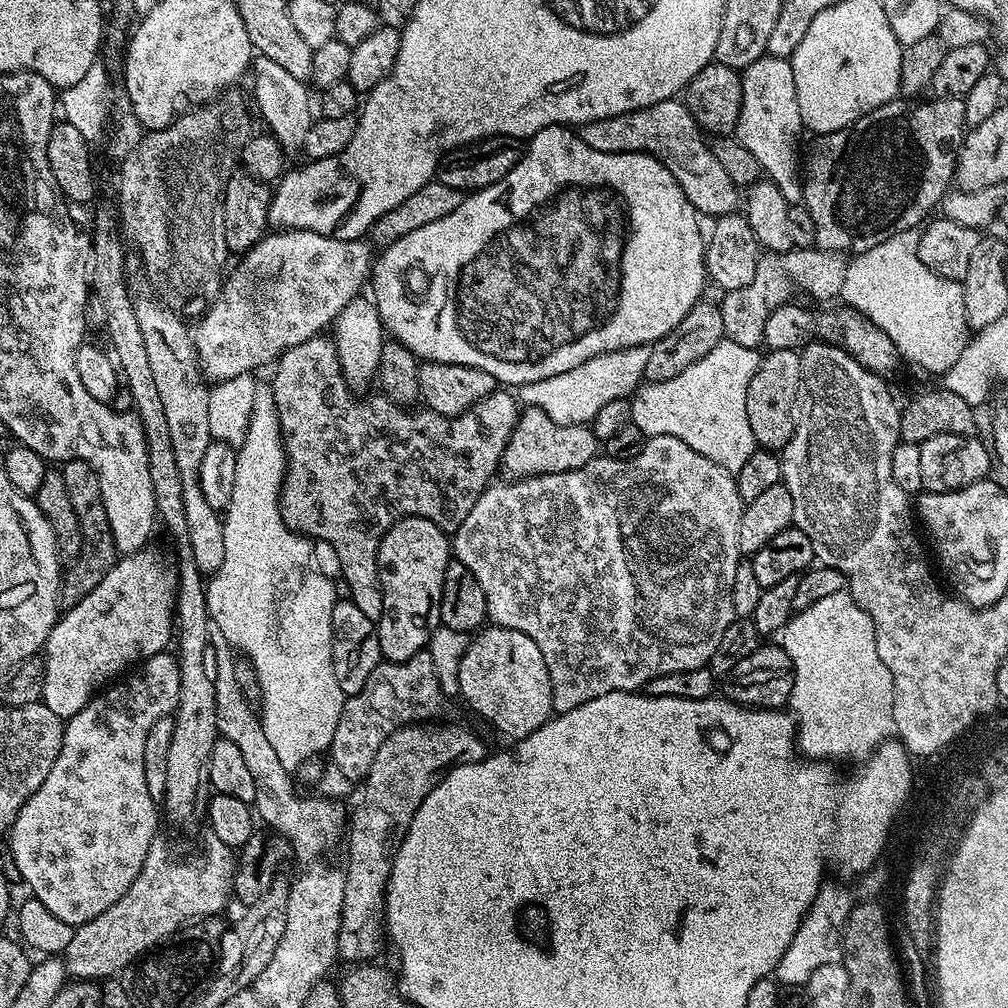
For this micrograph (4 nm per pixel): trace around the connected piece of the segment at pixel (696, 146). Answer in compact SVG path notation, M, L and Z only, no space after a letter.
M679 99L663 100L649 108L639 108L633 112L618 114L614 118L595 120L583 125L578 134L586 146L599 152L649 152L651 156L661 160L674 174L686 198L690 198L701 217L730 216L741 207L742 196L741 193L740 196L736 193L739 192L737 184L730 178L730 174L726 174L718 158L712 156L705 133L696 123L687 103Z

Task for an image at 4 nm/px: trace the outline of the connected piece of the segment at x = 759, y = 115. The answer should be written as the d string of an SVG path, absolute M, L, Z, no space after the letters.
M763 55L740 72L742 110L734 133L737 140L754 158L758 158L767 179L782 190L782 198L791 206L802 200L802 148L800 132L805 131L798 110L798 90L794 86L794 70L788 60Z

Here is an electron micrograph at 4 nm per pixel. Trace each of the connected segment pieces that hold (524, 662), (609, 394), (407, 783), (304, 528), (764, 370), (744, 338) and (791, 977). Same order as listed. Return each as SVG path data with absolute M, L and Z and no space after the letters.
M485 626L469 639L468 648L462 654L458 666L457 680L459 695L481 716L489 720L504 736L512 736L518 741L523 736L534 734L547 720L552 719L552 683L546 670L546 658L542 658L542 650L538 650L538 642L534 638L526 638L522 630L510 630L499 626Z
M650 347L620 348L617 352L608 352L604 356L595 356L566 374L546 376L542 382L521 384L518 388L518 400L521 405L537 408L559 424L587 425L614 398L628 398L636 392L644 380L646 361L650 358Z
M413 722L398 728L378 746L378 754L374 754L374 762L370 762L370 770L359 785L360 793L356 796L356 805L350 808L346 820L346 844L348 840L348 864L344 868L344 893L342 894L342 910L340 911L340 929L336 951L339 959L348 962L368 962L380 952L380 932L382 936L382 913L384 911L384 893L388 879L392 873L392 857L400 848L401 842L410 830L410 822L422 806L426 794L438 786L438 782L450 769L458 764L477 764L489 755L490 748L472 728L464 724L436 724L440 722Z
M324 334L310 338L306 342L298 342L298 346L286 350L280 355L280 359L275 361L275 368L276 373L272 376L270 387L274 394L274 402L280 419L280 435L284 437L284 452L288 455L288 469L284 475L284 487L280 489L280 507L285 521L289 529L301 534L311 534L317 541L319 541L318 539L325 540L336 551L336 560L340 563L340 572L344 575L345 586L348 587L347 595L354 602L354 606L358 606L358 610L362 610L362 614L366 614L366 618L379 621L382 614L384 591L380 585L380 576L376 573L376 559L382 538L405 516L424 516L430 522L437 524L444 533L455 533L456 528L462 526L462 522L466 522L466 514L470 514L470 510L474 510L474 502L479 498L481 492L493 483L495 476L492 475L498 472L498 467L504 459L504 451L510 442L510 434L522 411L521 405L513 393L511 396L510 393L503 392L503 390L490 393L486 398L482 398L482 402L470 406L470 410L457 416L443 416L425 407L421 407L420 412L412 412L416 410L409 410L403 404L395 404L394 401L387 400L383 394L375 394L376 396L370 397L369 400L359 400L355 396L357 393L349 387L340 369L334 340Z
M775 348L767 351L748 386L746 413L757 445L771 452L781 451L796 431L794 406L801 391L803 372L801 353L793 348Z
M815 246L793 248L791 252L765 251L758 262L758 270L750 286L724 292L718 303L722 314L724 335L739 346L759 349L764 344L764 331L770 314L778 306L789 303L792 296L792 280L801 284L816 300L836 300L846 282L849 261L841 253L826 252Z
M821 884L820 892L814 898L808 913L805 914L798 934L794 934L794 942L790 942L786 954L782 954L782 958L774 970L775 979L784 986L787 984L792 984L788 986L804 986L807 985L810 974L814 974L814 970L818 970L818 966L826 966L826 962L839 961L842 956L842 942L837 940L834 929L847 918L848 913L849 899L845 891L837 891L836 888Z

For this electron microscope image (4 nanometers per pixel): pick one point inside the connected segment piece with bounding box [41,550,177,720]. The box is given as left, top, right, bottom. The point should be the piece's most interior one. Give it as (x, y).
(127, 618)

